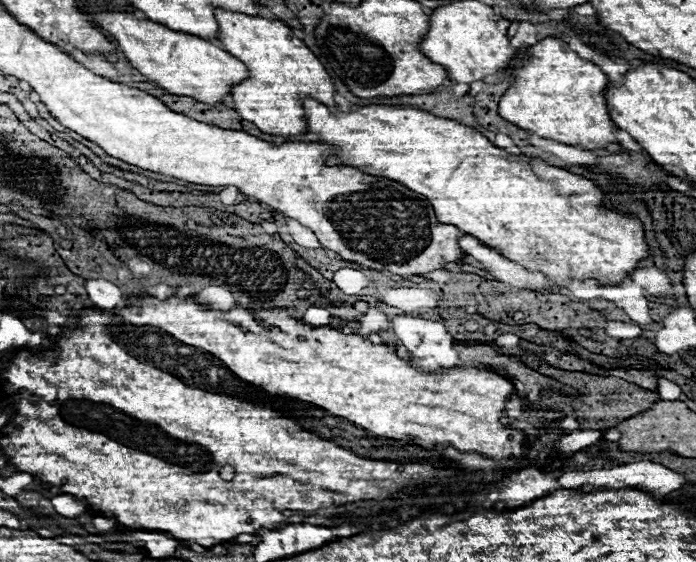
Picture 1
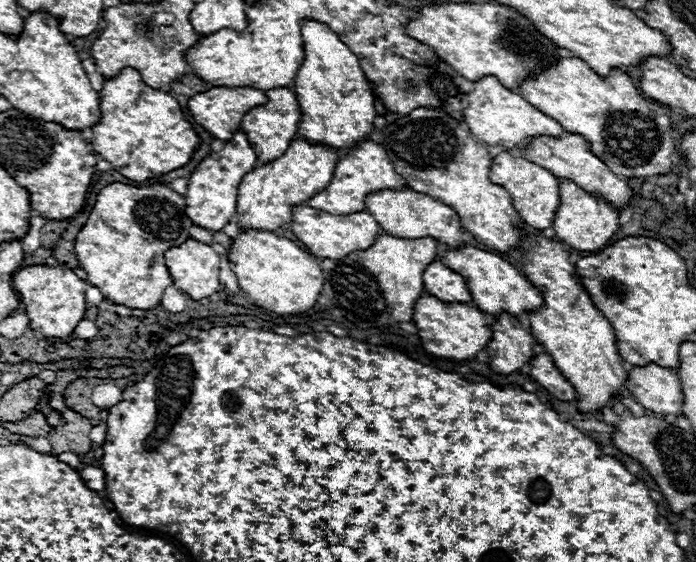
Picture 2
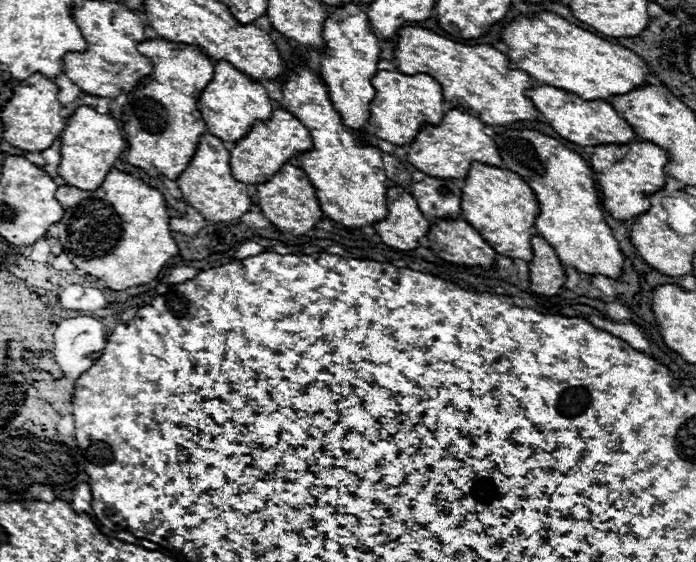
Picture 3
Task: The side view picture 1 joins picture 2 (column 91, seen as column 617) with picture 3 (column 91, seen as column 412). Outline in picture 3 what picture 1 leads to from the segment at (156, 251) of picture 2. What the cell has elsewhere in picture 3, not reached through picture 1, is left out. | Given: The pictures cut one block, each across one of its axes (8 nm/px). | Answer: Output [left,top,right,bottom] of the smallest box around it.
[58,106,126,190]

